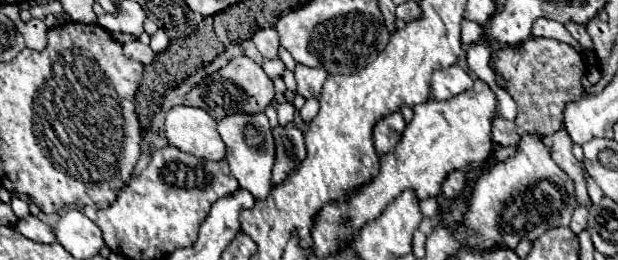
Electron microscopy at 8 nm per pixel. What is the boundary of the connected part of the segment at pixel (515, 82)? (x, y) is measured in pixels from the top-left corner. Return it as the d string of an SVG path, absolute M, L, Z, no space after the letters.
M528 38L526 42L504 48L498 52L494 72L506 80L506 92L518 104L518 116L506 120L496 114L492 120L492 142L502 146L516 146L524 134L552 134L562 126L564 108L570 102L582 98L582 76L586 74L586 62L572 48L550 38Z

